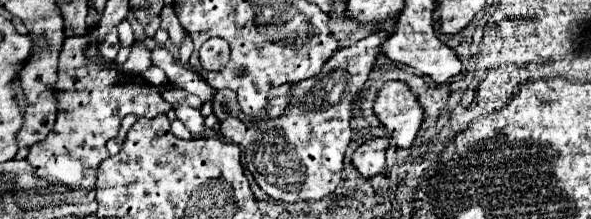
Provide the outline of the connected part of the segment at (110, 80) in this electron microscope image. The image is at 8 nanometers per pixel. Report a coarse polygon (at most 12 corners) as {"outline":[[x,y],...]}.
{"outline":[[64,39],[54,131],[30,147],[38,177],[94,187],[128,113],[172,109],[142,77],[86,63]]}

